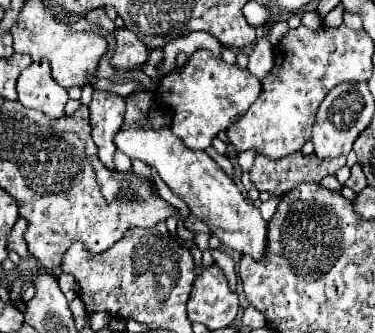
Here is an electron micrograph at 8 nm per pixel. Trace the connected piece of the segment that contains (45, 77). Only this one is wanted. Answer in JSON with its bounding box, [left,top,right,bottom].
[17,60,69,118]

